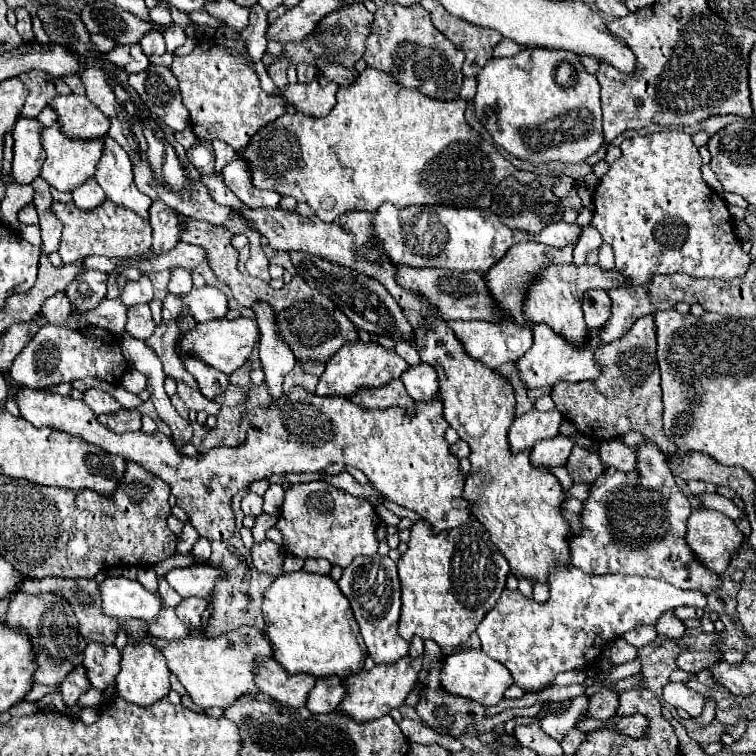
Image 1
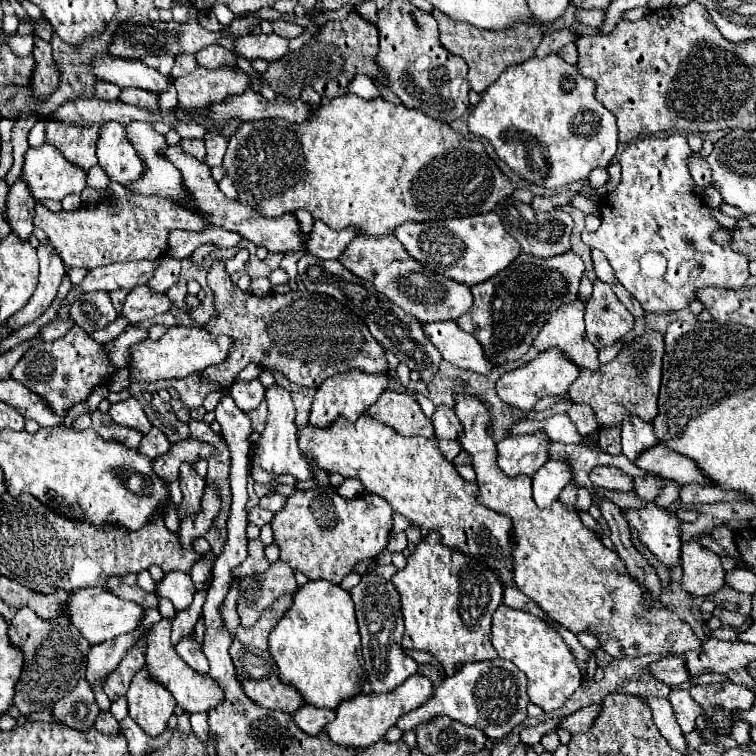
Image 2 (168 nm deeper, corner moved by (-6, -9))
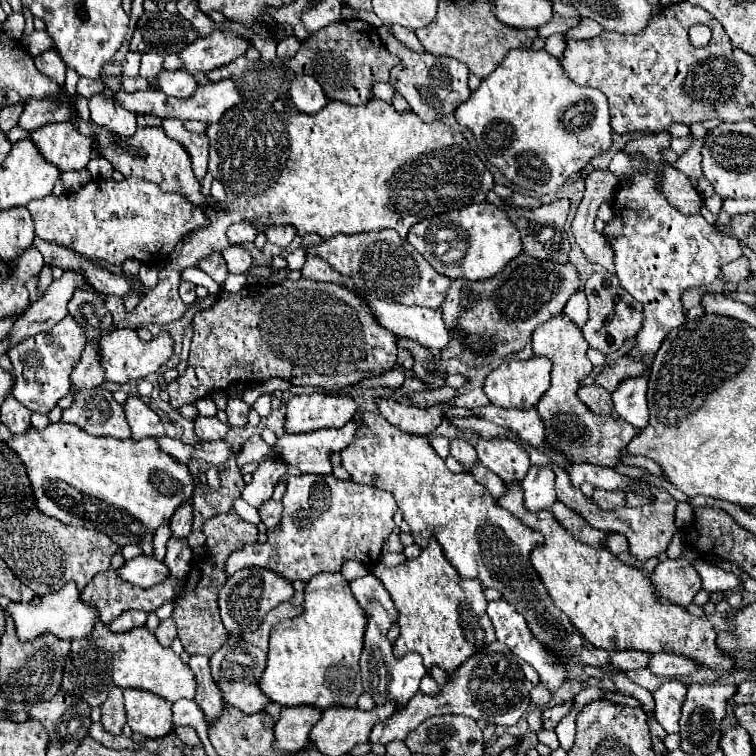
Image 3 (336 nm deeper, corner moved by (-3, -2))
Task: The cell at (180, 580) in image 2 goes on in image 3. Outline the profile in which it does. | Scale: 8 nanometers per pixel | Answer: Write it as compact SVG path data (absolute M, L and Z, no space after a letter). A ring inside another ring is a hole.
M139 555L139 557L125 561L125 565L117 569L117 575L121 579L125 579L127 583L147 589L147 587L153 587L153 585L165 581L165 577L169 575L169 569L165 567L165 563L157 561L155 557Z

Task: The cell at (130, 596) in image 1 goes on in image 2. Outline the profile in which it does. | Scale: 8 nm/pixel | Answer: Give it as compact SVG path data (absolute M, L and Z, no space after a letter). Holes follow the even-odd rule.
M82 588L72 594L64 614L70 616L72 624L82 632L82 636L90 644L100 644L120 634L128 634L136 630L136 626L140 624L140 618L144 618L144 608L138 606L136 602L130 602L112 594L108 588Z

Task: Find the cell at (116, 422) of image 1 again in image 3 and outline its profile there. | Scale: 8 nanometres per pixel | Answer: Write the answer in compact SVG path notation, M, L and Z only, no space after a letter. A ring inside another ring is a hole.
M103 387L79 391L73 397L73 405L63 409L61 421L73 423L97 437L113 437L113 439L129 439L131 429L127 425L123 405L119 405L111 391Z

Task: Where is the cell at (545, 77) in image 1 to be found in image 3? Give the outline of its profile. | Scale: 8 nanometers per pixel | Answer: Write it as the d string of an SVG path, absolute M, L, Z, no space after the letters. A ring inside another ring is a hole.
M513 49L513 51L503 59L503 63L501 63L489 77L485 77L485 79L481 81L481 85L471 93L471 97L469 97L467 101L463 101L463 103L457 105L457 109L455 109L455 119L457 119L459 125L467 127L467 129L475 135L475 141L477 141L479 149L487 155L487 159L489 159L491 165L495 165L513 185L519 185L519 187L529 189L529 191L535 191L537 195L555 193L573 173L581 171L595 155L605 153L605 151L611 147L611 133L613 133L613 131L611 131L611 125L609 125L609 107L607 107L605 95L603 95L601 91L597 91L597 89L587 89L587 87L575 85L575 83L565 75L565 71L563 71L559 59L557 59L557 57L551 57L551 55L549 55L547 51L543 51L543 49L541 49L541 51Z

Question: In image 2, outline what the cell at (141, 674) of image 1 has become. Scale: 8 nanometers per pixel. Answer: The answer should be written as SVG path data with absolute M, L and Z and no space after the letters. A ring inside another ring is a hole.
M144 670L136 672L126 692L130 718L148 734L160 736L168 726L168 718L174 712L176 700L164 686L152 682Z

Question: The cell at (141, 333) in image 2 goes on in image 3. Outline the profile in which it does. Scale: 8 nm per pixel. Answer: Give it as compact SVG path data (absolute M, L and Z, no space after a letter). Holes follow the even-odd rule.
M89 341L81 353L81 359L77 363L77 367L73 369L73 389L69 393L75 391L83 391L83 389L93 389L97 385L101 385L105 381L105 371L99 365L99 355L97 355L97 345L93 341Z

